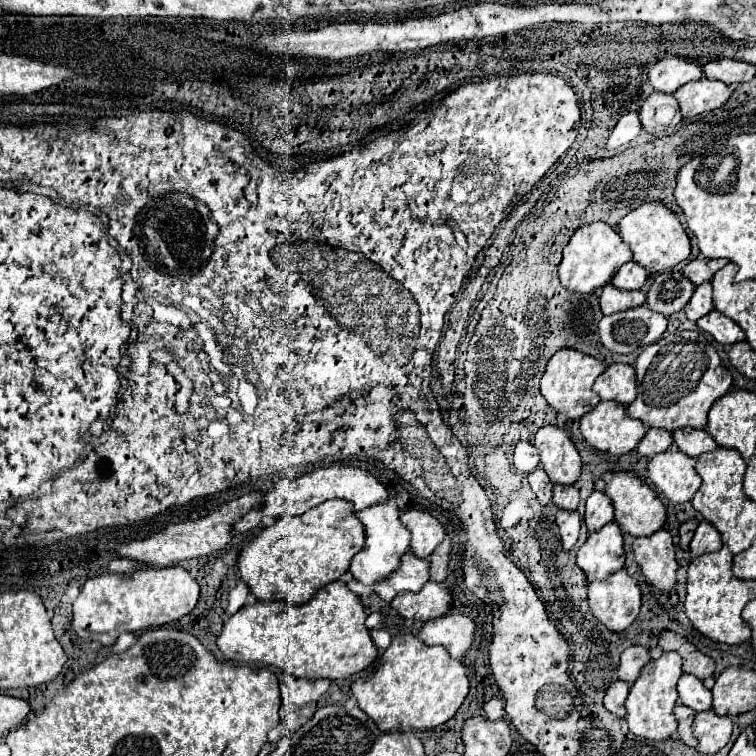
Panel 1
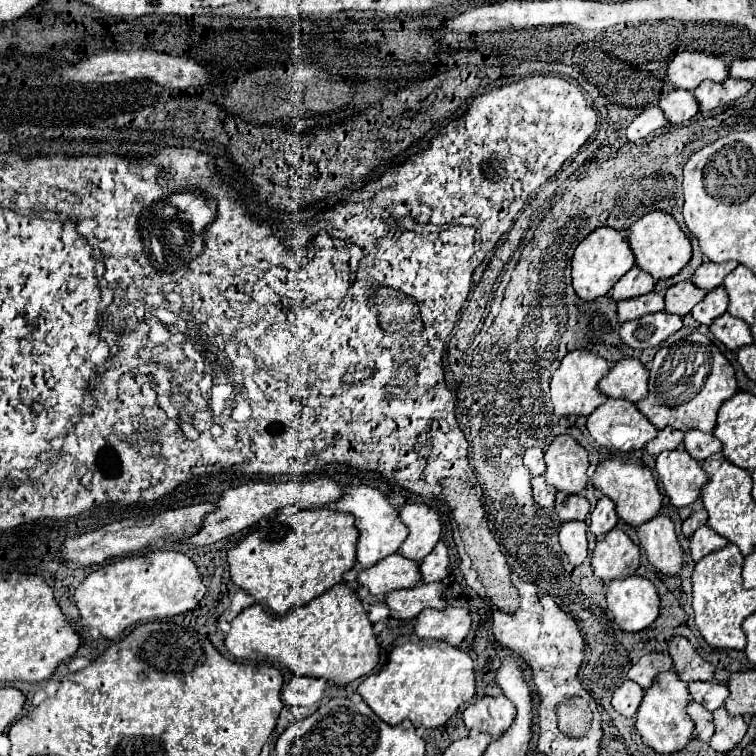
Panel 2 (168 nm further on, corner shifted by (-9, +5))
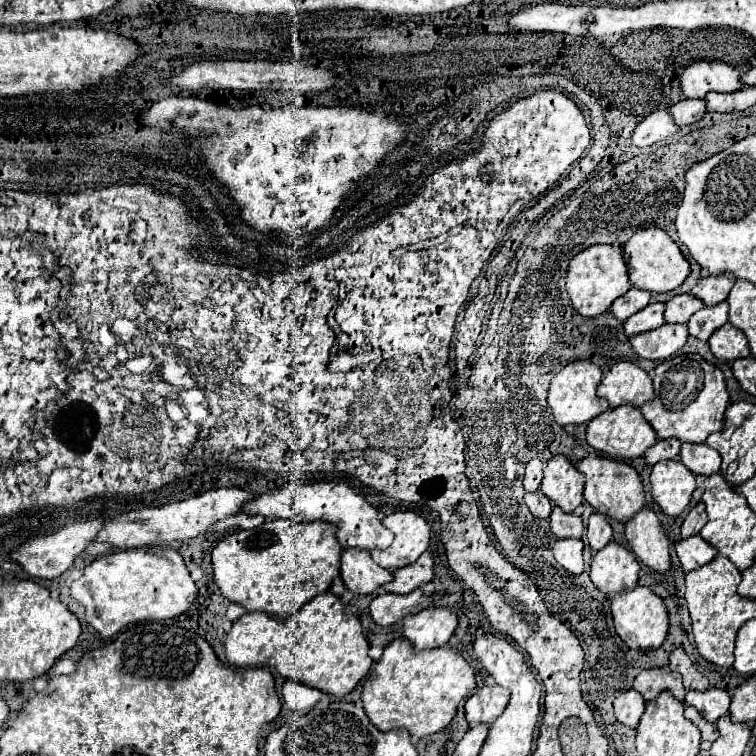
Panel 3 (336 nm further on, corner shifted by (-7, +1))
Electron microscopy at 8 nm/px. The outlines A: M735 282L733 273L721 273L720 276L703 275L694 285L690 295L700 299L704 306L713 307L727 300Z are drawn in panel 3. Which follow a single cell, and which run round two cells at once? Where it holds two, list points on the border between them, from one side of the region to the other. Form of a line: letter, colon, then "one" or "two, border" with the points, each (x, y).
A: one

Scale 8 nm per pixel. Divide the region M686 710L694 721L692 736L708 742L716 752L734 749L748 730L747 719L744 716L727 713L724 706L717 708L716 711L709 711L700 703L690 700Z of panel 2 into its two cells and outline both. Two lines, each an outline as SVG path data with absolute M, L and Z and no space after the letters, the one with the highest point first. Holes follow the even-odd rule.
M690 700L686 710L687 714L694 721L692 736L700 741L709 742L713 732L715 732L712 711L705 709L703 705L693 700Z
M724 706L712 711L715 732L708 742L716 752L726 752L734 749L743 740L748 730L748 721L744 716L734 716L727 713Z

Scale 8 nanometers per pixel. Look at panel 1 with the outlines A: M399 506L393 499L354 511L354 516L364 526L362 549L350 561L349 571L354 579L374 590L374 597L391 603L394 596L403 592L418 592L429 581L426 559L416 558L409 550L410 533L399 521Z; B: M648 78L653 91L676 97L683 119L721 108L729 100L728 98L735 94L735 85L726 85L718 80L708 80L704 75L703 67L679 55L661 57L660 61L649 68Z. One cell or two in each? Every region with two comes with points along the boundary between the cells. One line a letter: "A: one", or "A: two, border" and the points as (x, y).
A: two, border (408, 548), (400, 557), (399, 564), (393, 572), (379, 579), (372, 586)
B: two, border (704, 77), (688, 81), (672, 94)

